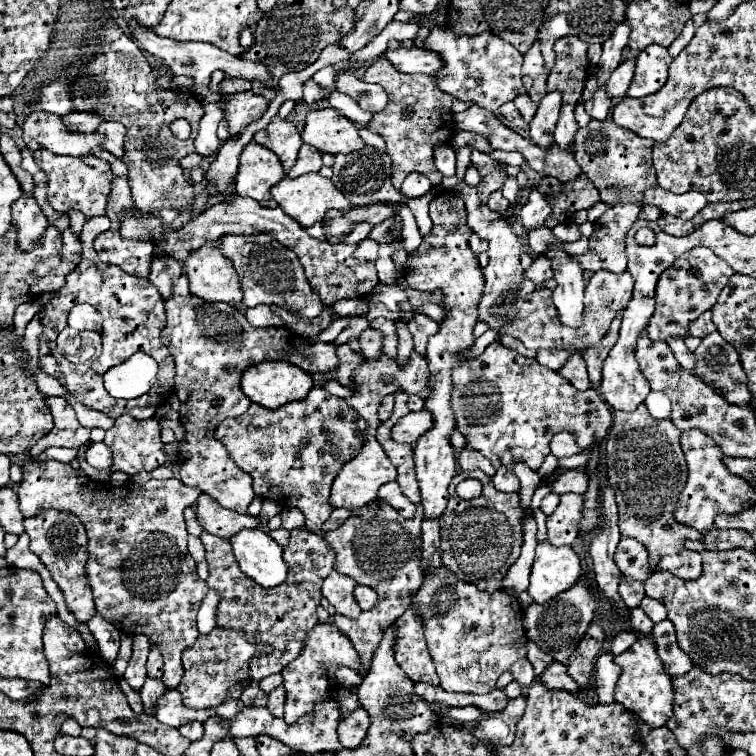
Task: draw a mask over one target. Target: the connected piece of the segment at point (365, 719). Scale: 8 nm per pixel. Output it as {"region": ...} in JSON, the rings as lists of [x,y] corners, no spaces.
{"region":[[[362,707],[344,715],[338,725],[338,739],[342,741],[342,747],[356,749],[368,733],[368,725],[370,725],[370,717],[368,711],[364,711]]]}

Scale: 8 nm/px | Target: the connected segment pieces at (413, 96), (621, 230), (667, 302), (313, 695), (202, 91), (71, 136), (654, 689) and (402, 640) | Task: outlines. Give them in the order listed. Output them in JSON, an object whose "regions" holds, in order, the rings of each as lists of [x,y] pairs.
{"regions":[[[[378,57],[364,73],[364,81],[378,83],[390,95],[382,115],[374,115],[366,125],[370,131],[378,133],[386,141],[386,151],[394,161],[392,185],[400,189],[408,173],[418,171],[426,175],[432,185],[440,183],[440,173],[434,167],[434,147],[438,143],[452,143],[454,139],[454,97],[444,93],[436,85],[434,75],[404,75],[386,57]]],[[[614,205],[610,207],[596,223],[594,233],[590,235],[590,249],[588,253],[576,257],[584,271],[612,271],[622,273],[626,271],[626,251],[624,239],[632,223],[638,219],[640,207],[638,205]]],[[[694,247],[678,257],[662,275],[656,285],[656,311],[646,327],[652,341],[666,341],[670,337],[686,337],[688,325],[696,317],[714,307],[722,287],[728,283],[732,269],[720,261],[708,247]]],[[[318,623],[306,637],[304,649],[288,667],[282,669],[284,675],[284,689],[286,689],[286,709],[284,709],[284,721],[288,725],[296,723],[304,715],[314,713],[314,705],[322,699],[332,697],[338,689],[336,671],[340,667],[350,667],[356,673],[360,671],[360,657],[348,637],[340,633],[332,623]]],[[[134,19],[128,23],[128,31],[130,35],[134,37],[134,41],[138,43],[140,49],[164,59],[166,67],[172,69],[174,75],[188,75],[194,79],[194,89],[196,89],[196,95],[202,97],[202,101],[206,102],[218,102],[220,100],[220,94],[214,93],[209,88],[210,75],[214,71],[224,71],[228,77],[242,77],[246,81],[260,81],[264,87],[272,87],[276,93],[280,93],[280,87],[272,81],[272,75],[268,73],[268,67],[266,65],[260,65],[260,61],[246,61],[246,59],[240,59],[236,55],[228,55],[224,53],[222,49],[216,49],[214,45],[208,45],[208,43],[196,43],[196,41],[174,41],[174,39],[166,39],[166,37],[160,37],[154,33],[154,29],[148,29],[148,27],[142,27],[138,25]]],[[[30,113],[22,123],[22,141],[30,143],[36,141],[44,149],[56,153],[56,155],[92,155],[94,147],[100,147],[104,143],[102,133],[72,133],[68,125],[64,125],[62,117],[56,117],[52,113]]],[[[648,635],[640,637],[628,651],[616,655],[614,661],[622,665],[622,673],[616,683],[614,699],[620,705],[624,705],[628,711],[640,715],[640,719],[648,723],[650,727],[666,725],[668,717],[672,717],[672,697],[674,697],[672,681],[674,679],[668,677],[668,673],[664,673],[664,663],[660,661],[656,653],[656,643],[652,641],[652,637]]],[[[406,609],[402,617],[394,623],[394,655],[396,663],[404,669],[404,673],[412,681],[424,681],[430,685],[438,685],[438,675],[432,665],[432,657],[426,649],[422,619],[414,613],[414,609]]]]}

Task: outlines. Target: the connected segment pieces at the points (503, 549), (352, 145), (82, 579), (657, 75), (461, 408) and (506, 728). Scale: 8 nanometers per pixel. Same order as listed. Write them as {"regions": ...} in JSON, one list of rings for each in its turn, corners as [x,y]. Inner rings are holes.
{"regions":[[[[480,469],[454,475],[448,491],[450,491],[448,507],[440,517],[442,565],[452,569],[458,579],[476,583],[478,589],[484,589],[490,593],[496,589],[502,589],[502,577],[506,575],[508,567],[518,559],[520,547],[524,541],[524,531],[522,531],[524,509],[520,507],[518,493],[502,493],[494,489],[492,479],[480,473]],[[470,477],[480,479],[484,489],[480,497],[472,501],[464,501],[456,495],[454,487],[456,483]]],[[[336,109],[312,111],[306,117],[302,141],[322,153],[354,153],[366,147],[356,125]]],[[[44,509],[36,517],[28,517],[24,521],[26,533],[30,535],[30,551],[40,557],[40,561],[48,567],[52,573],[52,579],[58,583],[60,591],[64,593],[64,599],[68,603],[68,609],[74,613],[74,617],[82,623],[86,623],[94,613],[94,601],[92,591],[86,577],[86,563],[88,563],[88,537],[82,521],[74,513]]],[[[650,45],[636,55],[636,71],[628,89],[628,97],[644,97],[656,93],[668,77],[672,57],[660,45]]],[[[498,341],[490,343],[484,349],[484,353],[478,355],[476,359],[470,359],[470,361],[458,365],[452,371],[452,381],[456,385],[454,393],[452,393],[452,409],[456,415],[456,429],[466,435],[466,445],[472,449],[478,449],[484,457],[488,457],[492,461],[494,467],[498,467],[498,465],[512,467],[512,463],[522,459],[530,465],[530,469],[538,469],[542,465],[544,457],[550,453],[550,447],[548,447],[550,439],[560,431],[570,431],[576,437],[580,453],[559,459],[559,467],[563,470],[584,468],[592,449],[604,441],[604,437],[612,425],[612,411],[600,399],[596,389],[578,391],[560,373],[550,371],[548,367],[542,367],[536,359],[524,357],[518,351],[508,349]]],[[[524,695],[510,699],[506,709],[496,713],[486,713],[486,717],[480,721],[480,725],[472,731],[474,737],[478,737],[484,743],[494,745],[512,745],[514,733],[516,733],[516,721],[522,717],[526,707]]]]}

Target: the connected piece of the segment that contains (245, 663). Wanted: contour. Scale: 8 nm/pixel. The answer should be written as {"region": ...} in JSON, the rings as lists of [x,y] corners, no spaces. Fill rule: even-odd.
{"region":[[[214,627],[208,635],[198,635],[192,647],[184,649],[184,677],[178,685],[178,691],[184,699],[184,705],[190,709],[208,709],[222,705],[226,699],[240,699],[242,691],[250,683],[250,661],[268,653],[270,647],[250,643],[244,633],[238,629],[218,629]]]}

